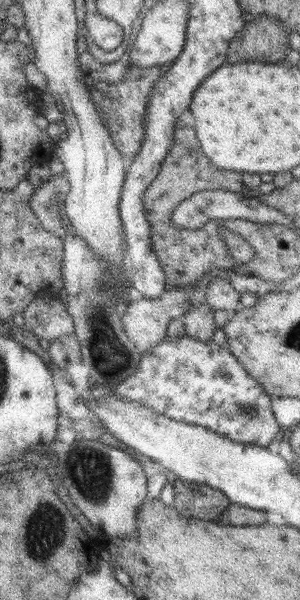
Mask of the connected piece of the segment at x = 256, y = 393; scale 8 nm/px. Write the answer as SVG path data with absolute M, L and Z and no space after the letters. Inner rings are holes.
M166 335L165 338L156 347L153 347L153 350L150 353L141 354L138 365L132 372L132 375L128 375L128 377L120 380L120 383L117 383L113 387L112 391L103 388L92 388L91 402L101 398L104 394L114 394L120 396L121 398L142 404L143 406L149 407L152 409L152 411L155 411L160 415L165 415L170 419L175 419L176 421L182 423L206 427L206 429L209 429L218 435L224 436L225 438L231 439L233 442L247 443L266 448L273 445L272 439L274 439L274 435L278 433L279 425L277 424L274 414L272 413L269 402L269 395L263 390L261 385L258 385L258 382L253 377L248 377L248 373L246 373L244 367L240 365L240 362L228 350L214 344L212 339L208 341L198 341L188 337L187 335L177 337L177 339L170 339Z

